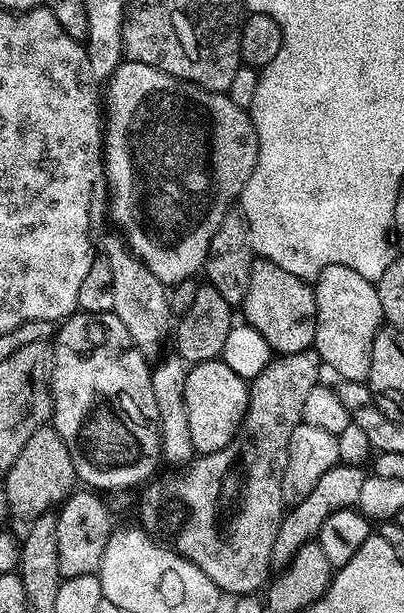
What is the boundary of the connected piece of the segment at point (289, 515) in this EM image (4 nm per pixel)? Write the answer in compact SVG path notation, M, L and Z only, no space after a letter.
M340 463L329 471L325 471L325 475L321 475L321 479L317 481L317 487L313 487L313 491L301 503L290 506L284 512L283 522L277 531L277 539L273 542L272 566L286 567L290 564L305 542L318 538L321 527L325 523L325 519L329 519L329 515L342 509L358 506L364 476L364 470L358 465Z

